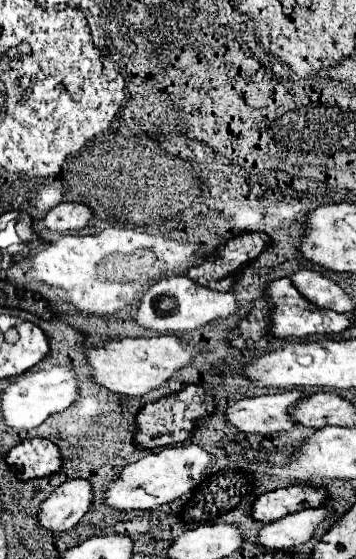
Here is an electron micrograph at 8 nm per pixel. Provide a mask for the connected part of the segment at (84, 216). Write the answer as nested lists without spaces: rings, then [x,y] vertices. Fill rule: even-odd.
[[[67,202],[55,206],[43,220],[37,220],[33,226],[35,232],[41,232],[43,228],[65,232],[65,230],[81,230],[91,220],[93,220],[93,210],[89,206],[81,202]]]

